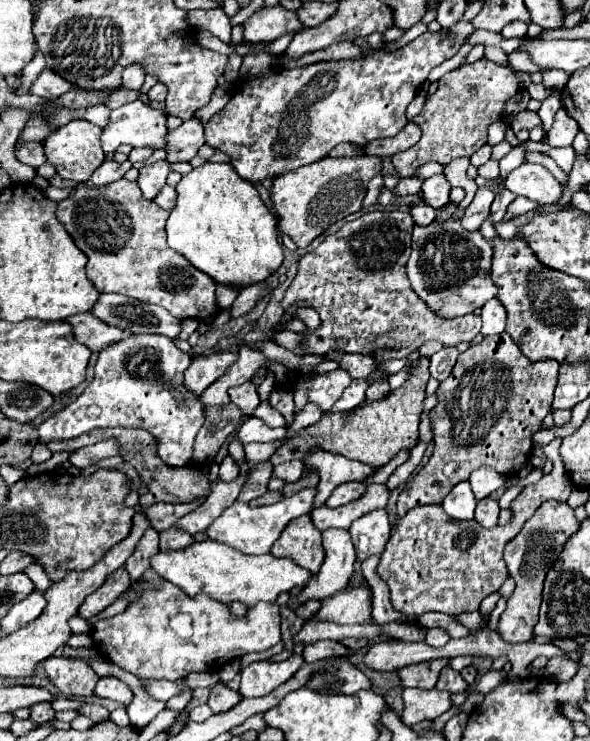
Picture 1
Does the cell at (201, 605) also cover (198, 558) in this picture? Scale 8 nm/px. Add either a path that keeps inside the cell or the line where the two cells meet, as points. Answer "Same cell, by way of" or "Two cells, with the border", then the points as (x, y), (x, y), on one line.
Two cells, with the border (160, 576), (178, 586), (187, 596), (193, 597), (205, 593), (211, 596), (211, 598), (219, 600), (220, 603), (229, 605)

